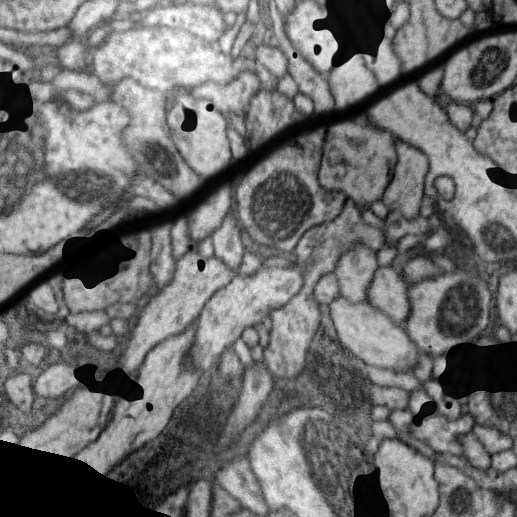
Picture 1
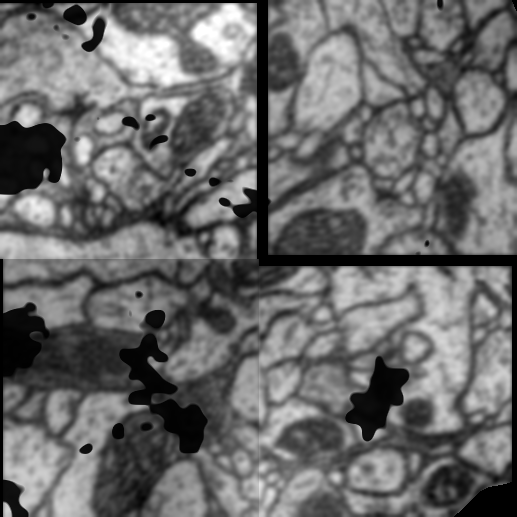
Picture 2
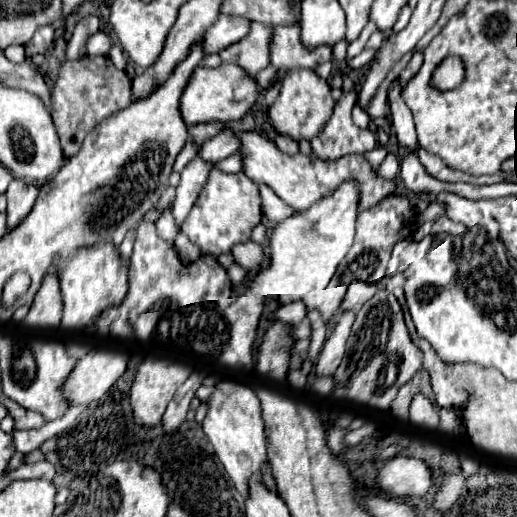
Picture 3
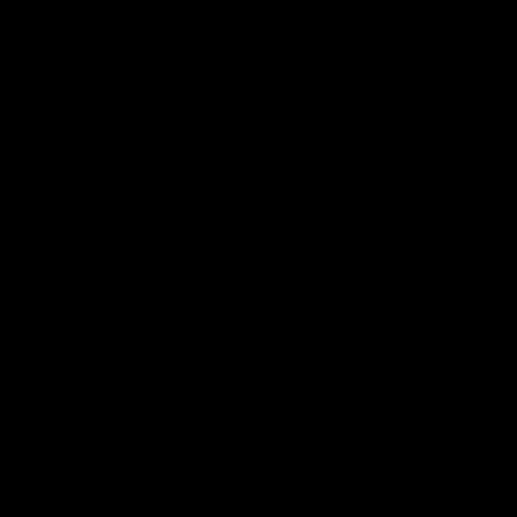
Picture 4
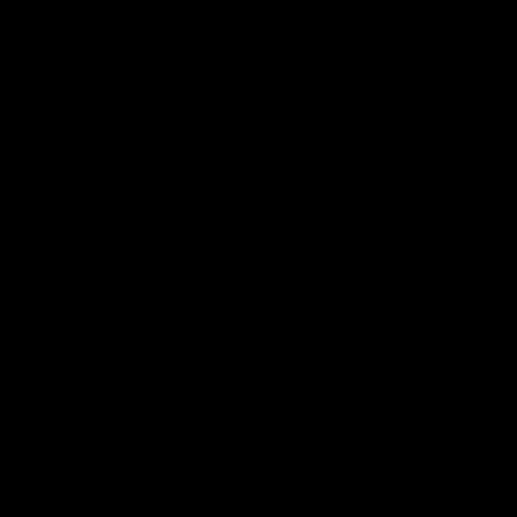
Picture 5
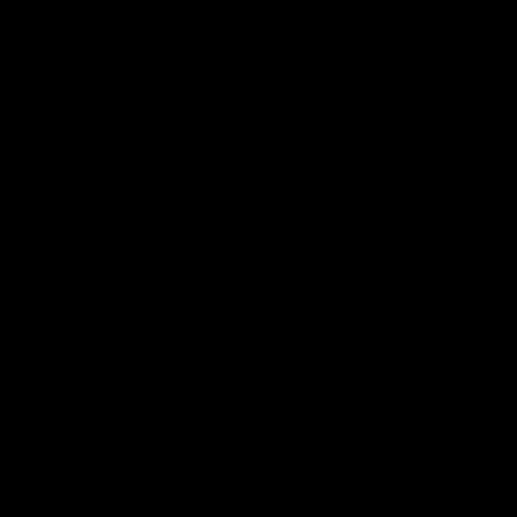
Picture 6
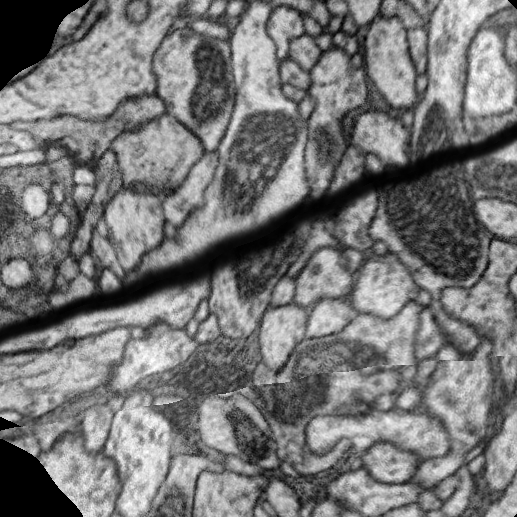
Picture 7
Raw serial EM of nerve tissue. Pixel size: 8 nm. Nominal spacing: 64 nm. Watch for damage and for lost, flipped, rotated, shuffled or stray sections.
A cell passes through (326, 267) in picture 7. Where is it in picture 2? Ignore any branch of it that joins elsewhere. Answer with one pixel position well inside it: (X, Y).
(286, 336)

